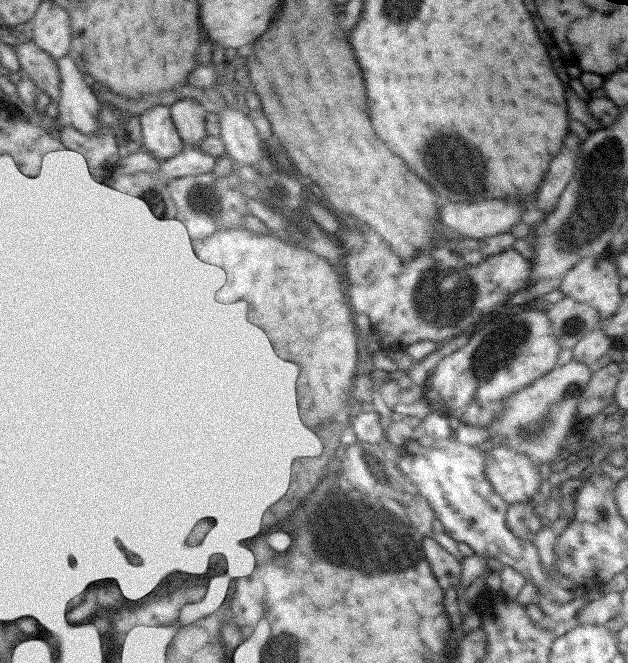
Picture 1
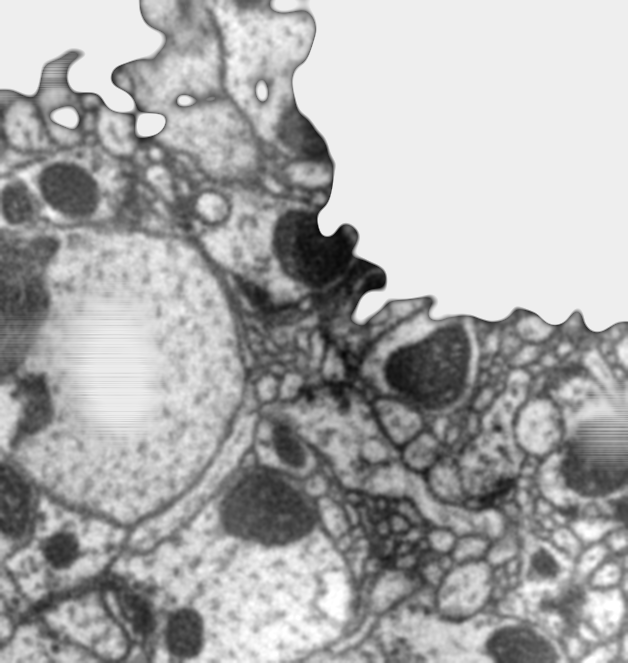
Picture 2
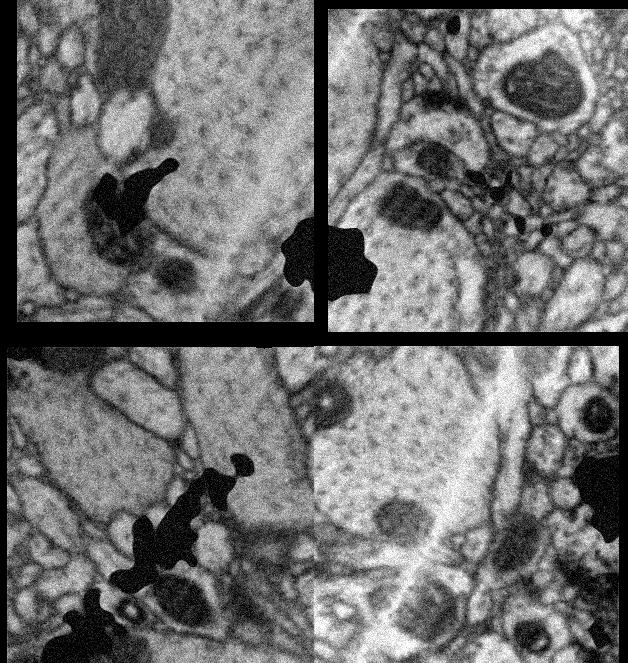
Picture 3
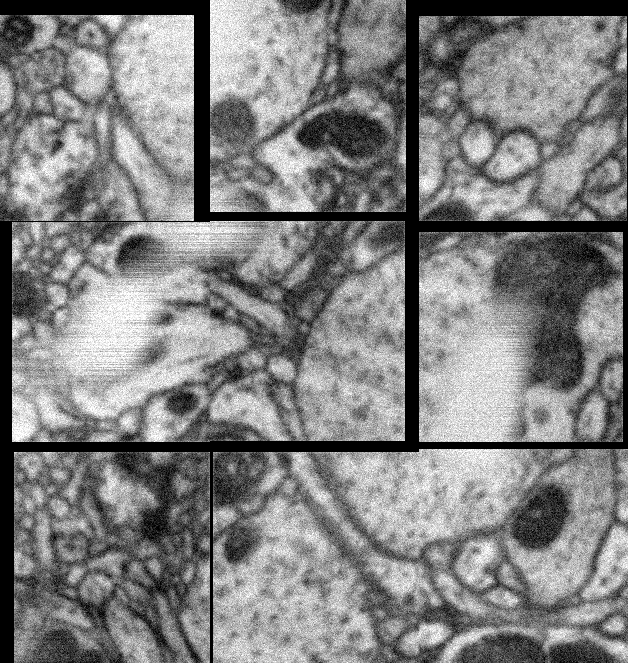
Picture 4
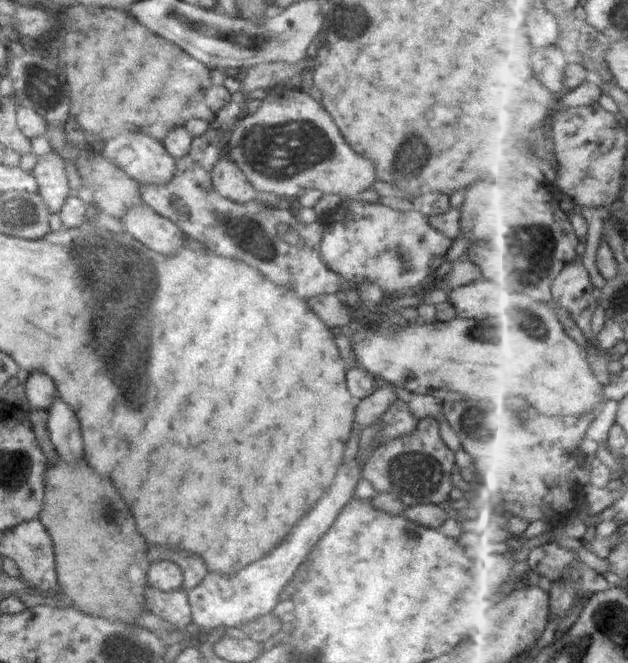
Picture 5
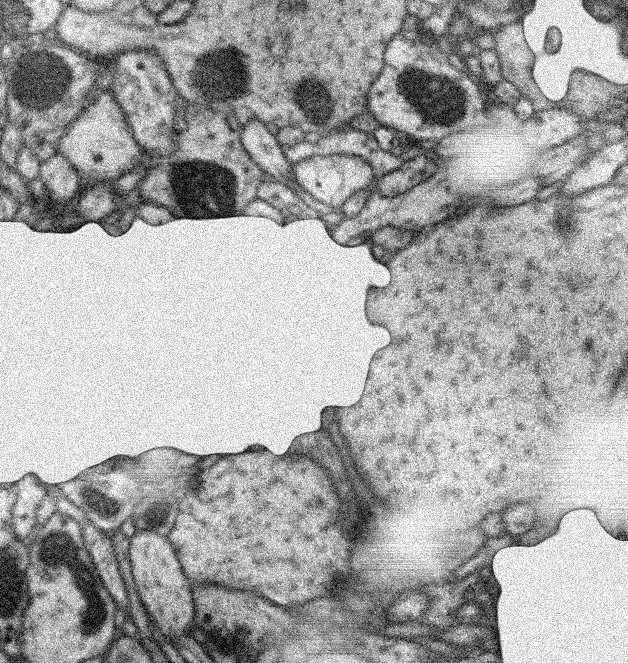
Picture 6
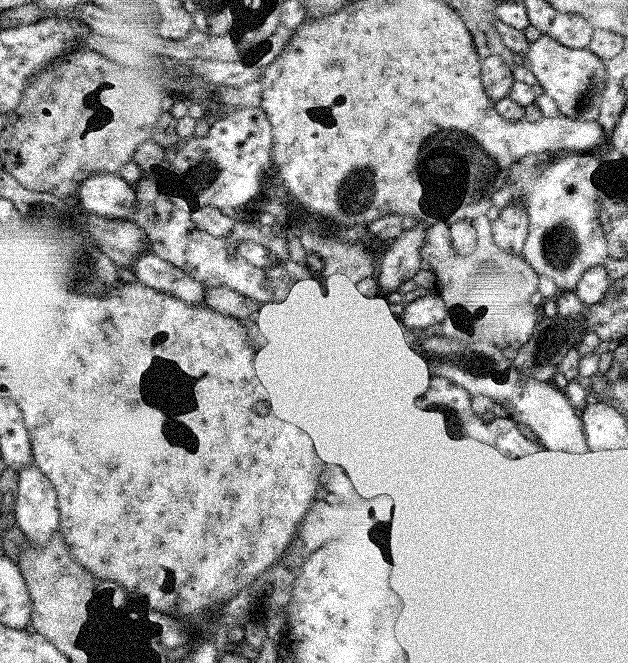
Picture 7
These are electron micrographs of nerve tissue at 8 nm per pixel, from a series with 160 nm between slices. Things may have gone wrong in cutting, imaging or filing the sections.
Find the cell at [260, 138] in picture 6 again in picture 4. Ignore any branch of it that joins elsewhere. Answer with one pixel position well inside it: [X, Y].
[154, 190]

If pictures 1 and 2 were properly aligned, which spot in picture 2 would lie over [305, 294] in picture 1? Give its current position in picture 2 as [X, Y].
[172, 266]

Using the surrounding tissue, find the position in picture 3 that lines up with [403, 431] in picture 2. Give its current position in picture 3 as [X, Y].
[520, 137]

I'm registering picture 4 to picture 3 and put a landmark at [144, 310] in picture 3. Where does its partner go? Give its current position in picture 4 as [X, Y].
[515, 587]

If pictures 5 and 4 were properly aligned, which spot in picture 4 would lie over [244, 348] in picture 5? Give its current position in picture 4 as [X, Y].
[396, 348]

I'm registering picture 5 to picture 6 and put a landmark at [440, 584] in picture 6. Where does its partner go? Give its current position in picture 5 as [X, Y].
[237, 641]

